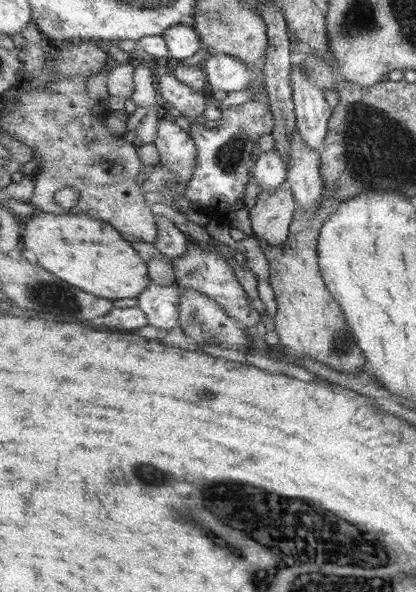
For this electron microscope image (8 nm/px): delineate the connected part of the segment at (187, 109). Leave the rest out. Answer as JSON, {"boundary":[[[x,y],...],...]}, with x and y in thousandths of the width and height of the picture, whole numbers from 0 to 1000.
{"boundary":[[[418,125],[392,127],[380,139],[382,157],[399,169],[399,181],[418,181],[435,199],[466,206],[474,196],[493,194],[507,169],[502,155],[474,155],[430,137]]]}

